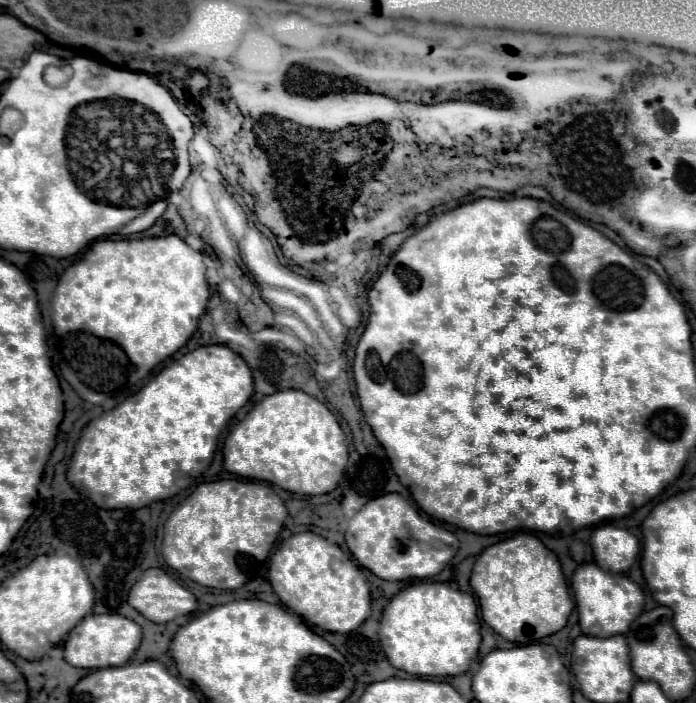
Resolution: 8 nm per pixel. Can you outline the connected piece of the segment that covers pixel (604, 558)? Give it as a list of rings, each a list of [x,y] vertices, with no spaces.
[[[610,524],[600,526],[594,532],[594,538],[590,538],[590,544],[596,564],[612,574],[628,572],[640,552],[640,544],[634,534]]]

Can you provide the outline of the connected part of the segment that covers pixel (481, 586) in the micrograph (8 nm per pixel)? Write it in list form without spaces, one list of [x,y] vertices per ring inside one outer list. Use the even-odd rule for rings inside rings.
[[[516,534],[504,542],[488,546],[472,568],[470,586],[478,596],[484,622],[504,640],[532,644],[562,630],[574,608],[568,594],[560,562],[532,534]],[[476,568],[476,570],[474,570]]]

